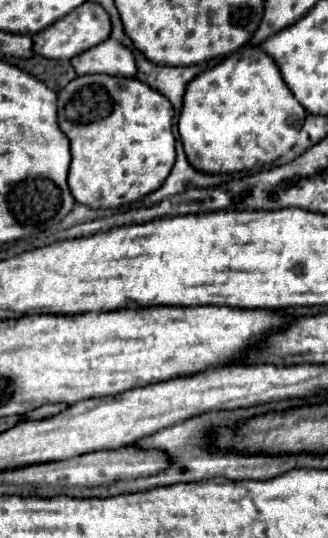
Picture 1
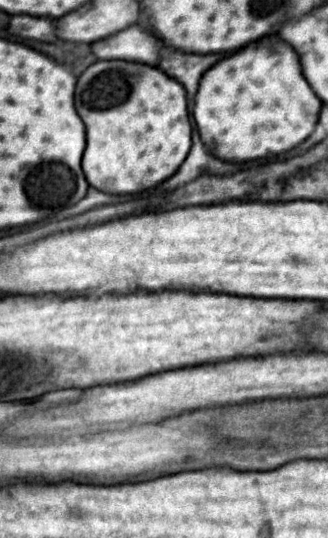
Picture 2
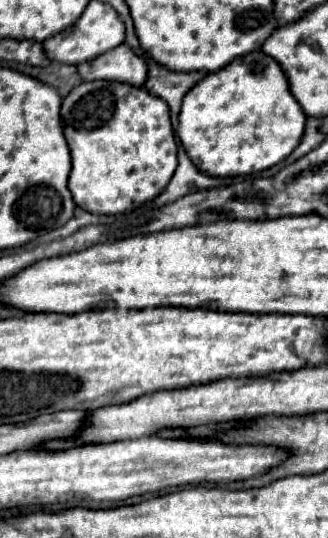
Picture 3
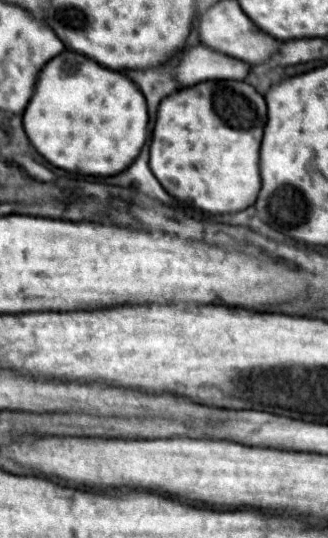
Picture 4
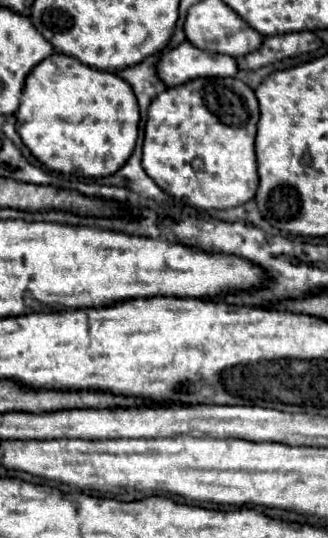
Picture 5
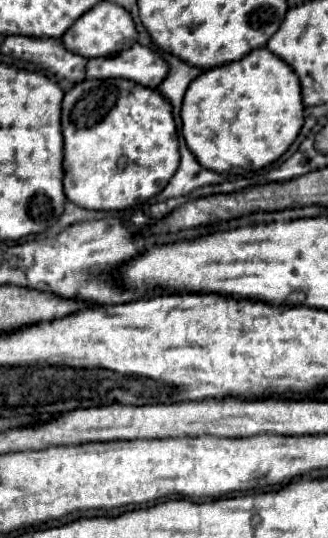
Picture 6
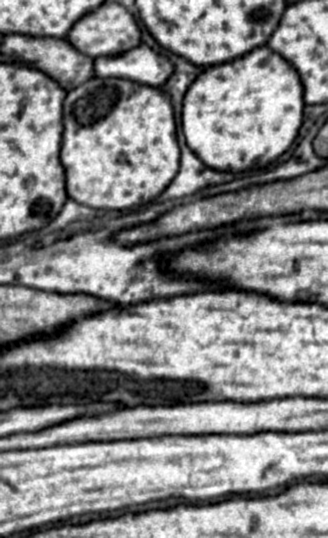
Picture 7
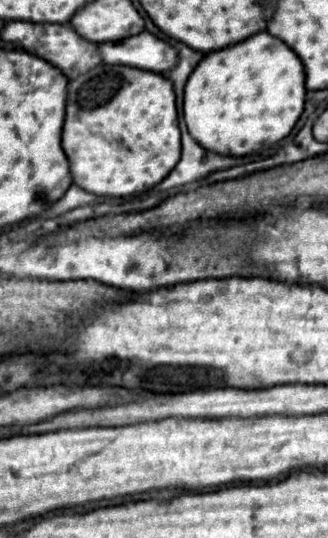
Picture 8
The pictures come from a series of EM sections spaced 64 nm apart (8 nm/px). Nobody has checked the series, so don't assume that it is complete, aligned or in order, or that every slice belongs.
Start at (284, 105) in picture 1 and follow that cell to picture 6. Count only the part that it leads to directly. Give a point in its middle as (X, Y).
(238, 118)

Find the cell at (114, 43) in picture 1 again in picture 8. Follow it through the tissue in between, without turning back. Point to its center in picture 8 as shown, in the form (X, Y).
(146, 52)

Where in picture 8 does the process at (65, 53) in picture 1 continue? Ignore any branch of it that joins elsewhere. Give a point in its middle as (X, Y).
(113, 18)

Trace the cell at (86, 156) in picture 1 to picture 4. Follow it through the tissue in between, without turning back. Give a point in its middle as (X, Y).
(205, 148)

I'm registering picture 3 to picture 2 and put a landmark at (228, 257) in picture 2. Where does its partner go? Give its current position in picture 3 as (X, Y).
(217, 275)

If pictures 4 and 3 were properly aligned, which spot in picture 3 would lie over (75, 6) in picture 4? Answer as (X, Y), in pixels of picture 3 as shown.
(252, 6)

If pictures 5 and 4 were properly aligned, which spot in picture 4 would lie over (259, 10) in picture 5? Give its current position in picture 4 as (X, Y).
(270, 14)

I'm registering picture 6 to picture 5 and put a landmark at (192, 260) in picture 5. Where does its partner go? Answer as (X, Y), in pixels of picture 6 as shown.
(132, 261)

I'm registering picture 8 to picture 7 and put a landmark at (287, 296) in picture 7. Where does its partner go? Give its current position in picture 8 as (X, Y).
(288, 282)

